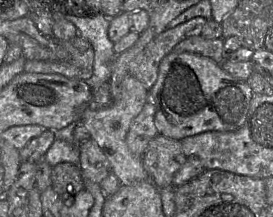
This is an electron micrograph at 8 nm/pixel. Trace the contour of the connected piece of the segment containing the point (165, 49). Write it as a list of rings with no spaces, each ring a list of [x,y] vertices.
[[[195,17],[164,30],[130,62],[130,76],[136,78],[149,91],[157,80],[161,60],[173,52],[173,48],[182,40],[200,35],[206,21],[202,17]]]

